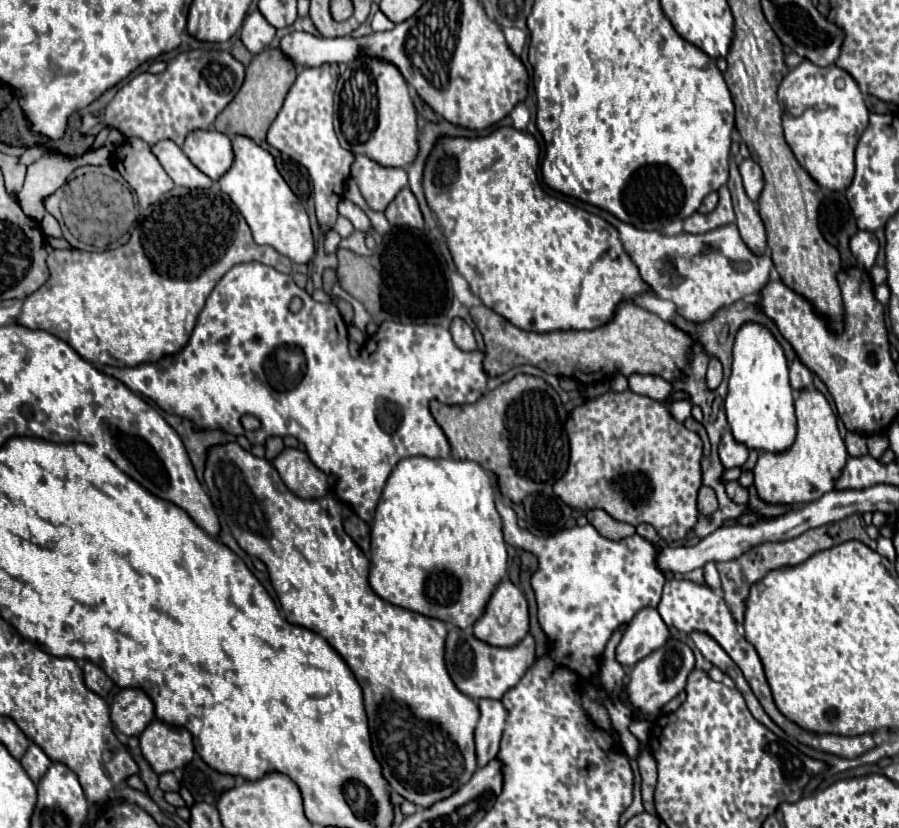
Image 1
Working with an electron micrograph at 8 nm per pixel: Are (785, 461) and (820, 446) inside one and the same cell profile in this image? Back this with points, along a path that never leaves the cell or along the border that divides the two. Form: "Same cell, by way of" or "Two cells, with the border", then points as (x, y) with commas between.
Same cell, by way of (816, 459)

